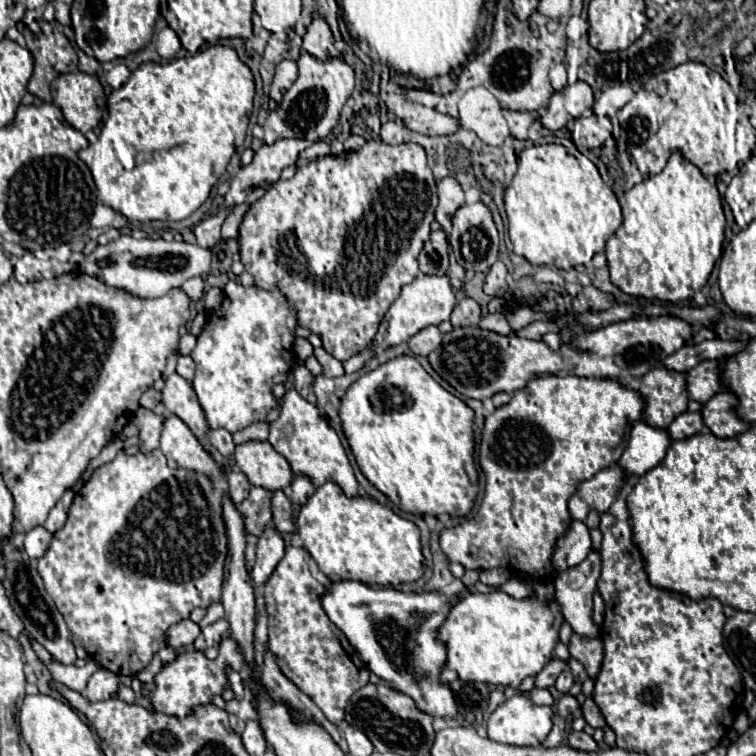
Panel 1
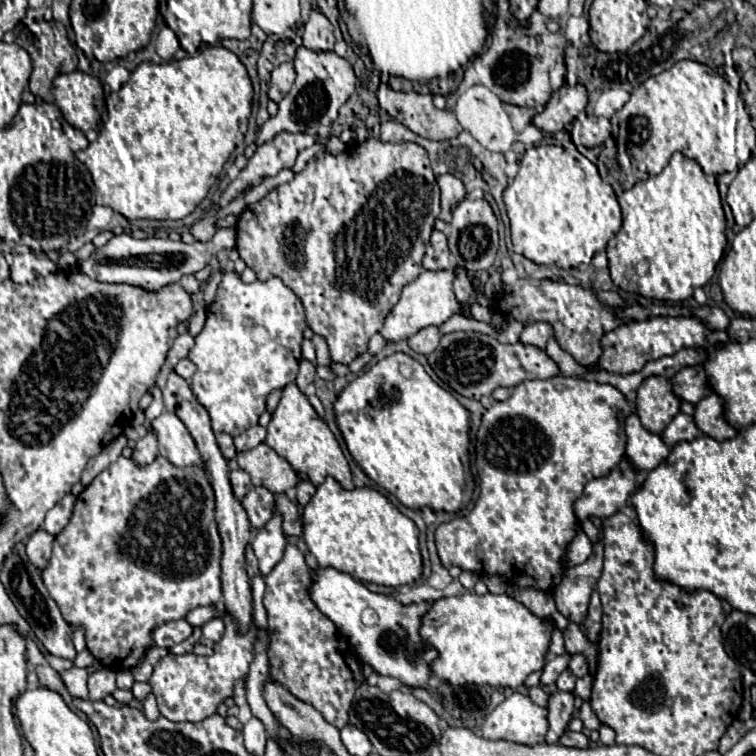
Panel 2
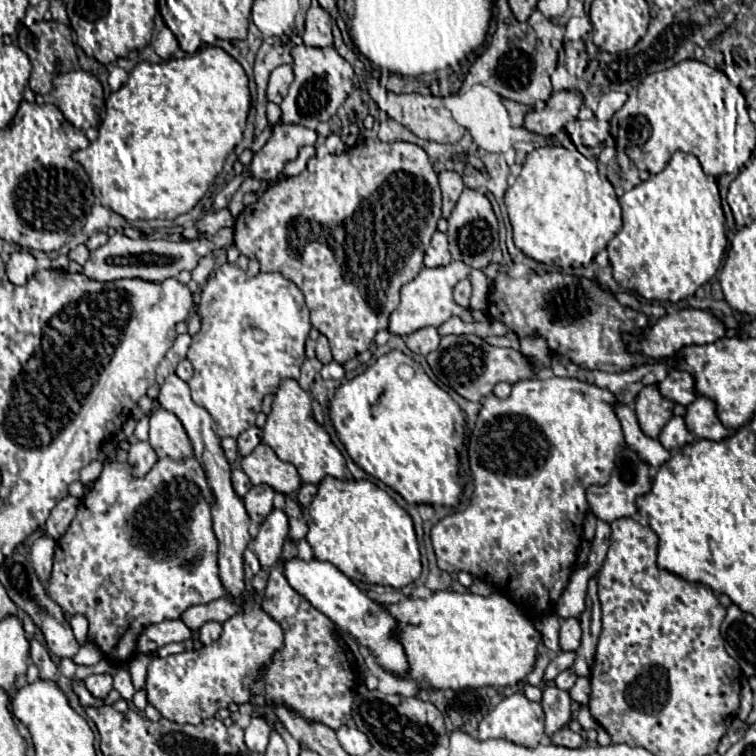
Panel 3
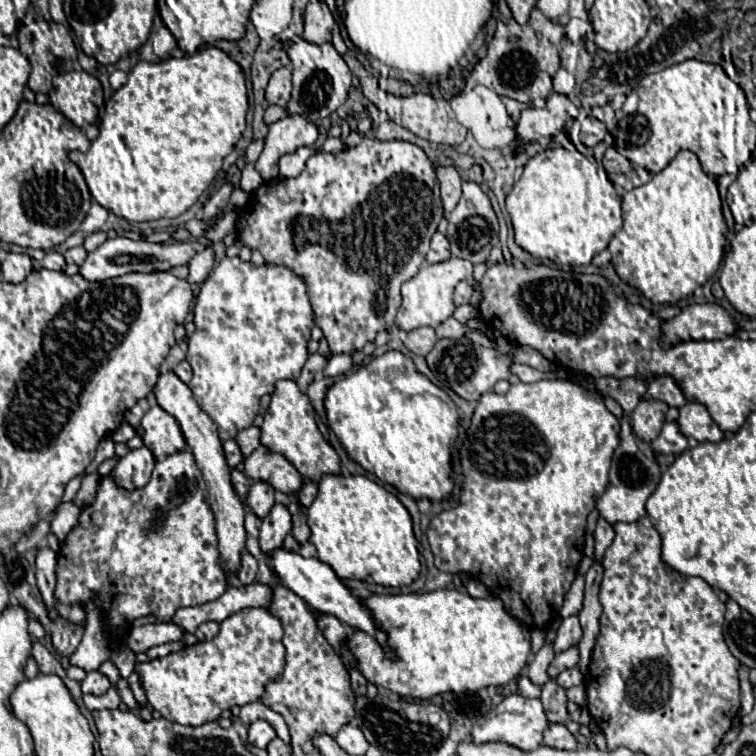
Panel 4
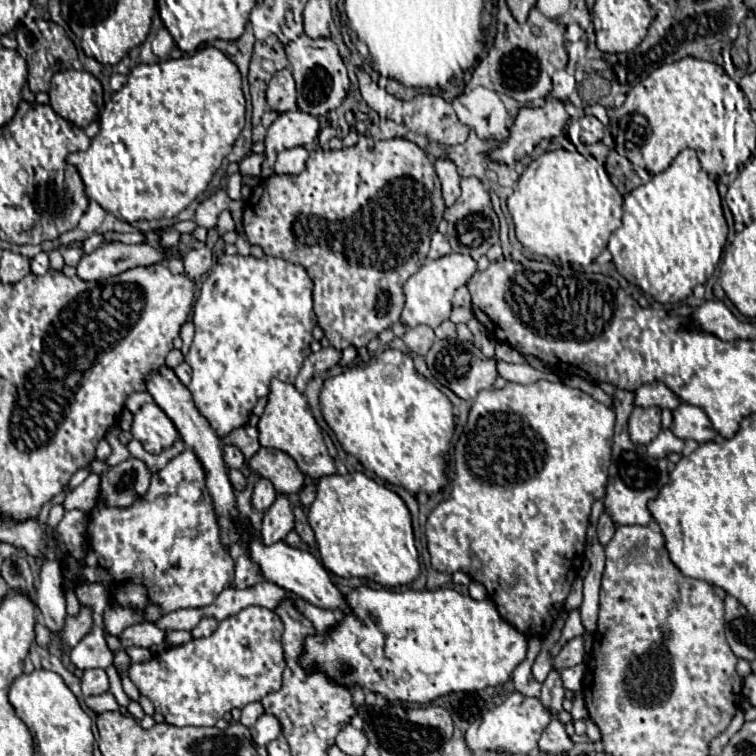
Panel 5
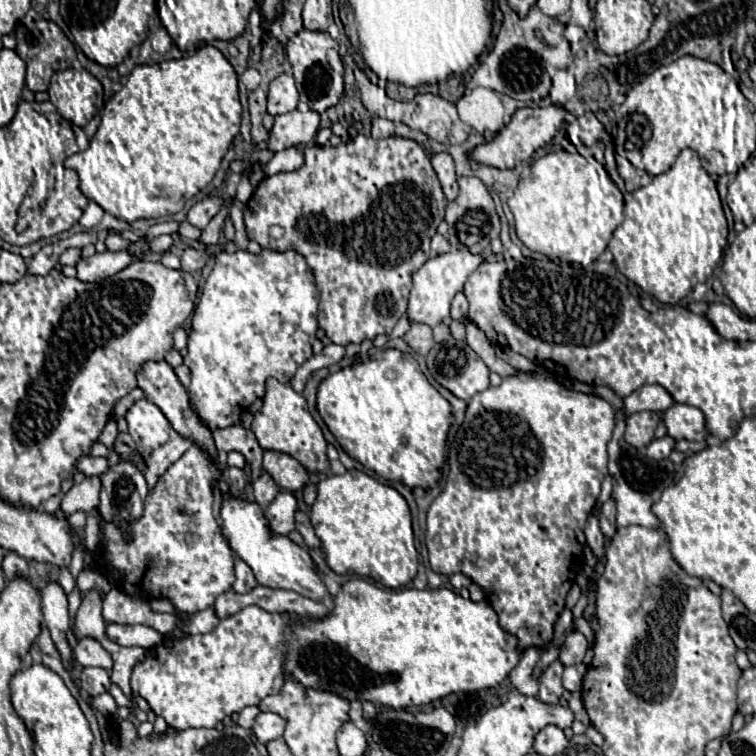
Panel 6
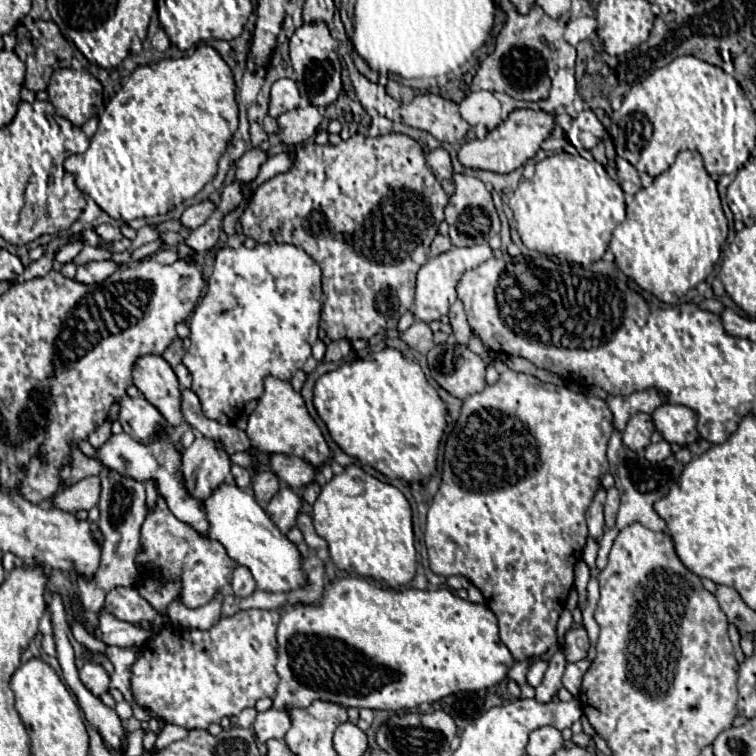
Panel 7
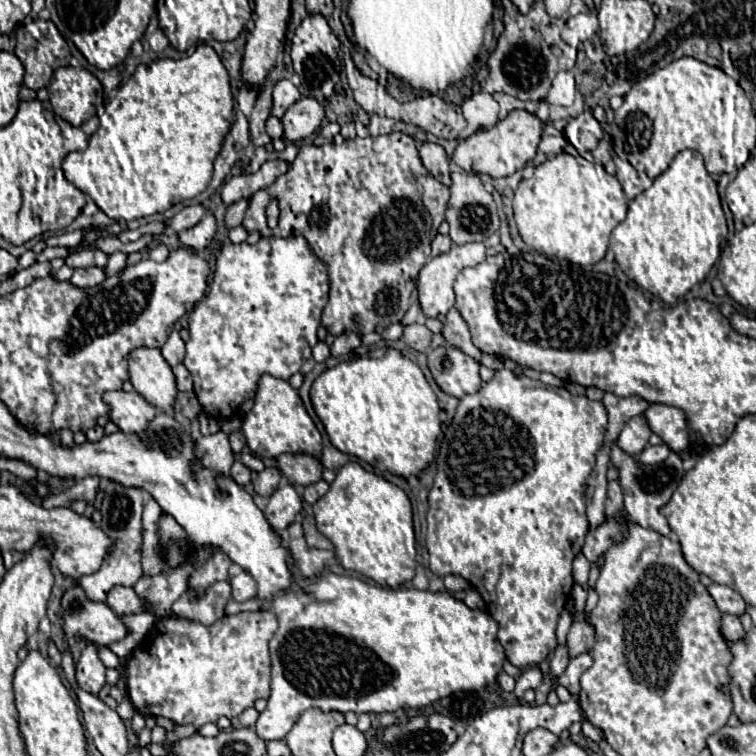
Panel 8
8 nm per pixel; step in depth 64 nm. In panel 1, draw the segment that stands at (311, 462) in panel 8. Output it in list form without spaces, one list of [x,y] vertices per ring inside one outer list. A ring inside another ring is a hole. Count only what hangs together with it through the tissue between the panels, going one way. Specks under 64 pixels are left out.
[[[248,440],[244,444],[238,444],[234,460],[254,486],[274,492],[290,486],[292,482],[292,470],[288,460],[280,456],[266,440]]]

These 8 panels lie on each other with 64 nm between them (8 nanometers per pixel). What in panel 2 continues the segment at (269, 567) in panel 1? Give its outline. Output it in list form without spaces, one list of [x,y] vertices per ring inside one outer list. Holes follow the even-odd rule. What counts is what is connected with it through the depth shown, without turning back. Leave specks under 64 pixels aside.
[[[278,514],[272,516],[272,520],[256,534],[256,540],[252,542],[252,548],[258,558],[258,574],[266,576],[284,556],[286,538],[282,532],[282,518]]]

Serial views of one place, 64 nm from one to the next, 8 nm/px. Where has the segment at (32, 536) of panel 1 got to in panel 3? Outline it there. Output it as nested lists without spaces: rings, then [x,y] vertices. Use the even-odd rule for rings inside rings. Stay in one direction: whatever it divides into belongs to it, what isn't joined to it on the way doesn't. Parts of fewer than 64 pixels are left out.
[[[40,536],[32,542],[30,546],[30,558],[32,558],[32,564],[36,568],[36,574],[38,578],[46,584],[48,582],[48,576],[50,576],[50,570],[52,570],[52,554],[54,554],[54,546],[56,546],[56,540],[52,540],[50,536]]]

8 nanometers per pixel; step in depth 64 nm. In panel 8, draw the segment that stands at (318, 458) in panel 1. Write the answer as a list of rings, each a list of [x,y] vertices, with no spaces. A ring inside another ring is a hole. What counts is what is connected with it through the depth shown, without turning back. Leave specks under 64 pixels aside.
[[[262,376],[254,400],[254,408],[248,412],[242,424],[242,432],[246,436],[248,448],[260,456],[260,458],[278,458],[280,454],[310,454],[314,458],[320,458],[322,454],[322,436],[308,416],[302,398],[298,392],[280,378],[274,376]]]

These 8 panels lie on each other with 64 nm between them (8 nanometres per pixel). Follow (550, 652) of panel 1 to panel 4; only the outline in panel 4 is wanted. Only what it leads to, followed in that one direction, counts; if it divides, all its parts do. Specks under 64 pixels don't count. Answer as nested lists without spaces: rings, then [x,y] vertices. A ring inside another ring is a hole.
[[[444,588],[418,594],[374,594],[364,604],[388,632],[388,644],[396,650],[398,660],[388,660],[382,646],[364,632],[354,632],[348,648],[368,682],[404,698],[432,698],[450,690],[476,692],[488,686],[504,686],[528,666],[530,630],[496,596],[472,598],[470,594]]]

